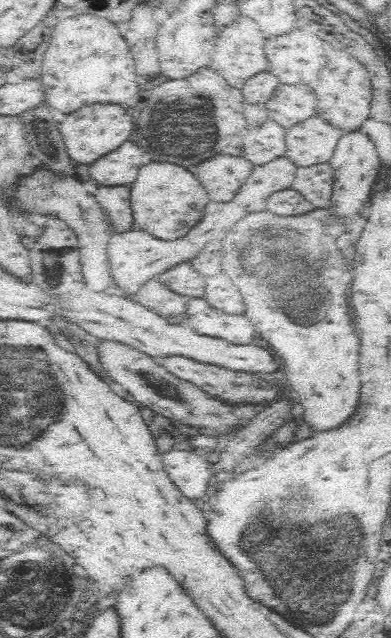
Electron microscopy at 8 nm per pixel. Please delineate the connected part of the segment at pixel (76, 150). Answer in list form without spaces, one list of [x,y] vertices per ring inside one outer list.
[[[95,101],[95,103],[85,103],[79,109],[73,109],[73,113],[63,115],[63,107],[58,111],[61,141],[64,142],[71,157],[75,159],[81,169],[89,161],[93,161],[109,150],[116,148],[123,140],[134,137],[133,129],[136,125],[131,123],[131,116],[127,115],[123,109],[129,111],[125,107],[115,107],[115,103],[101,105],[101,101]]]

